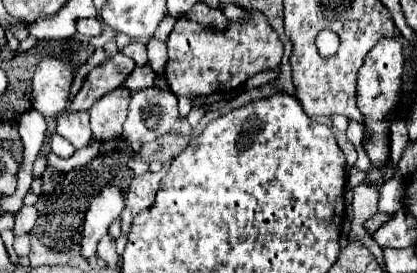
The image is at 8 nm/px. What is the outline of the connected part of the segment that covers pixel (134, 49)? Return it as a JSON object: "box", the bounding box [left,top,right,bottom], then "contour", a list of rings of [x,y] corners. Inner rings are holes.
{"box":[123,41,147,65],"contour":[[[139,41],[129,43],[129,45],[123,49],[123,53],[129,55],[137,65],[147,65],[147,49],[145,49],[143,43],[139,43]]]}

